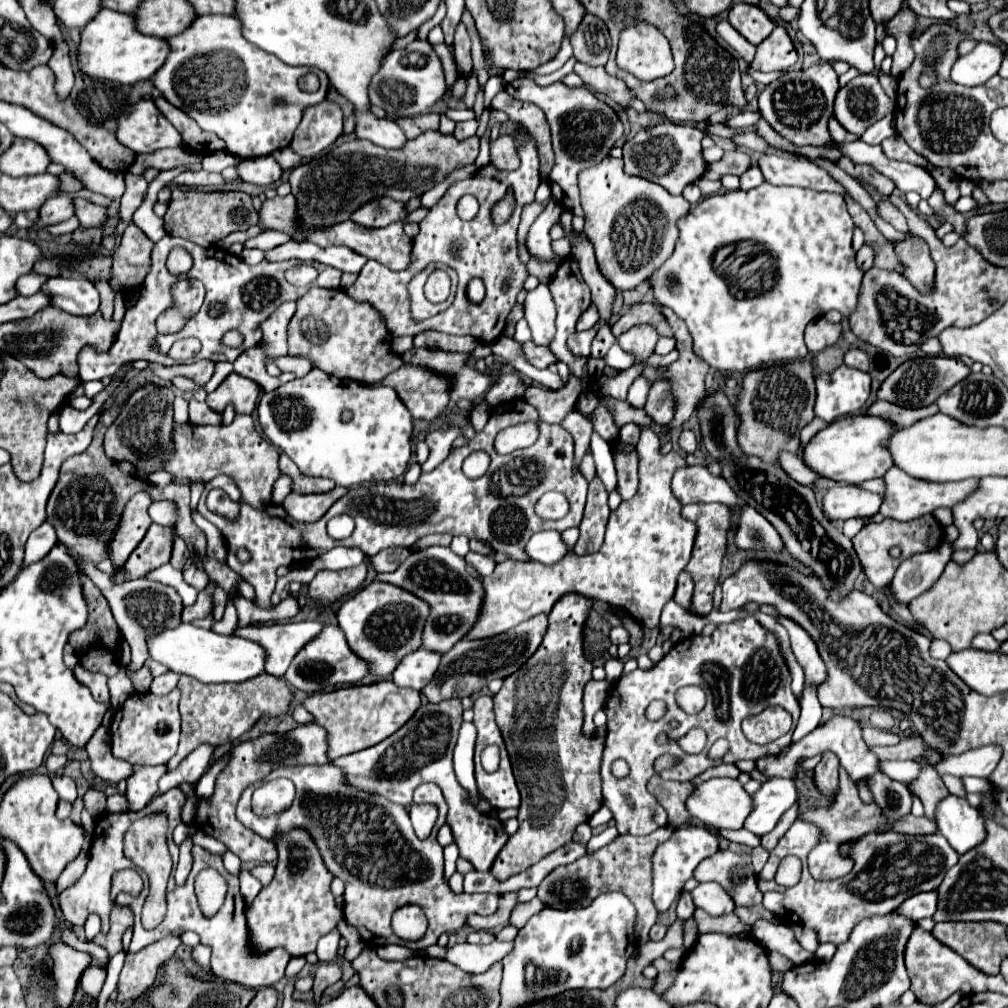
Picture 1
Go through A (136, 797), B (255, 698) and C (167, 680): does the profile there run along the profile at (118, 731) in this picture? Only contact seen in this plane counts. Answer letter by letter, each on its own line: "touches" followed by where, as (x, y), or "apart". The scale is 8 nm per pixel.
A: touches (149, 764)
B: touches (180, 724)
C: touches (163, 694)

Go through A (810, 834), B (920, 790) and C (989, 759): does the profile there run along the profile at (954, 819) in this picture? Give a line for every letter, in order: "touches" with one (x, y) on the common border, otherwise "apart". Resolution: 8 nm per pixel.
A: touches (949, 843)
B: touches (937, 804)
C: apart

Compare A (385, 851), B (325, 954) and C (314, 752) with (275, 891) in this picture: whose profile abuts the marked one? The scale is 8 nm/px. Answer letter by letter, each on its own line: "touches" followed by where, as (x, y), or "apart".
A: touches (313, 843)
B: touches (323, 936)
C: touches (276, 851)

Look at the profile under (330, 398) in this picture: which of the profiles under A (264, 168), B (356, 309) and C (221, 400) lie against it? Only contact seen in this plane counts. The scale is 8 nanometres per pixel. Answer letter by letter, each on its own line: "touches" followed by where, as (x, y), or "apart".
A: apart
B: touches (342, 378)
C: touches (257, 399)

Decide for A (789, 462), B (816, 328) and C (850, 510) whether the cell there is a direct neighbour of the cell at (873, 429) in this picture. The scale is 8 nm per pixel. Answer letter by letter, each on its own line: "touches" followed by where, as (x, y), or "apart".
A: touches (807, 466)
B: apart
C: touches (847, 482)

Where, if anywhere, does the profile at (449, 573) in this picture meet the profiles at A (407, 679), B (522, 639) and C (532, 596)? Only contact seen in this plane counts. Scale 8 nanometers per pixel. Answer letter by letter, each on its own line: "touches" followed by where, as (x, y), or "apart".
A: touches (430, 651)
B: touches (453, 644)
C: touches (480, 607)

